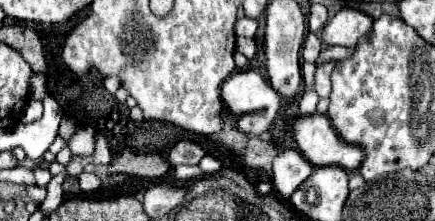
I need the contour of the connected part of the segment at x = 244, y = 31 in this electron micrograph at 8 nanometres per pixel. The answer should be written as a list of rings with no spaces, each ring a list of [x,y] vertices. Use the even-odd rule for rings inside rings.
[[[240,18],[236,22],[236,36],[252,36],[252,32],[256,32],[256,20],[252,18]]]

